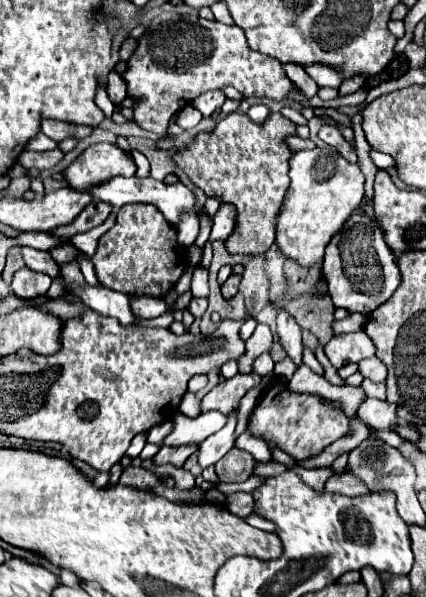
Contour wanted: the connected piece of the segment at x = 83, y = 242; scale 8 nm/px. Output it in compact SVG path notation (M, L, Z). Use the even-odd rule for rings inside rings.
M112 212L102 225L87 232L78 233L73 236L71 238L71 243L84 254L91 257L96 251L100 236L112 228L112 226L115 224L115 221L116 214Z

